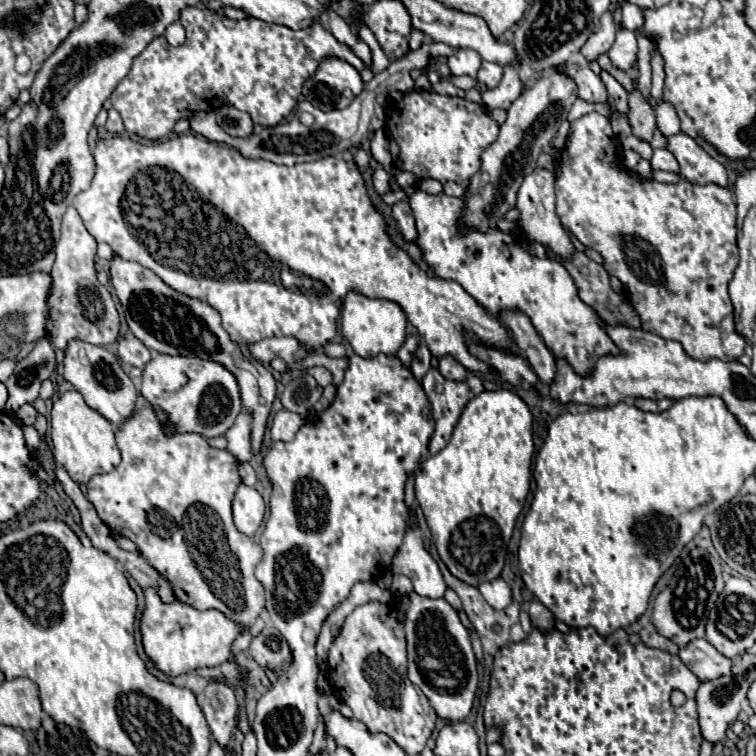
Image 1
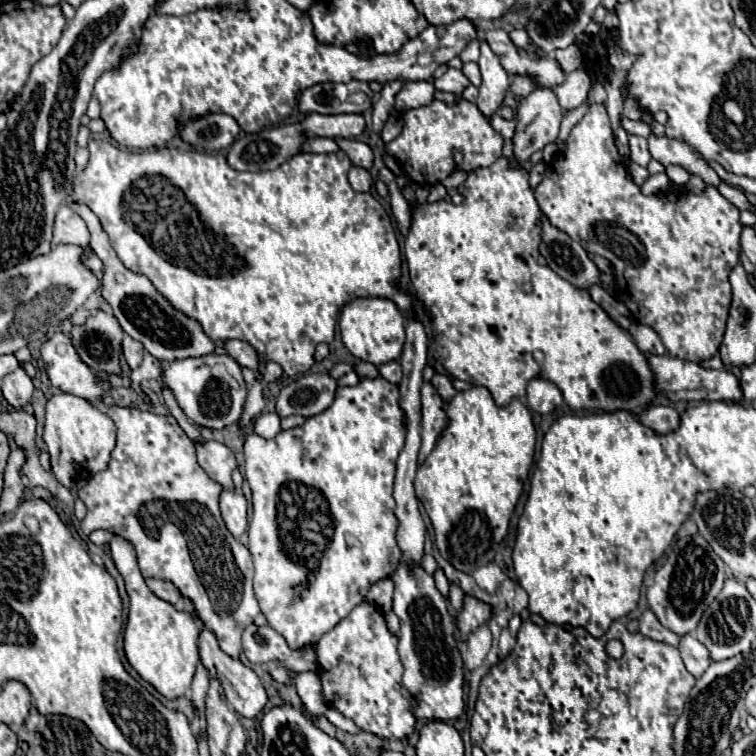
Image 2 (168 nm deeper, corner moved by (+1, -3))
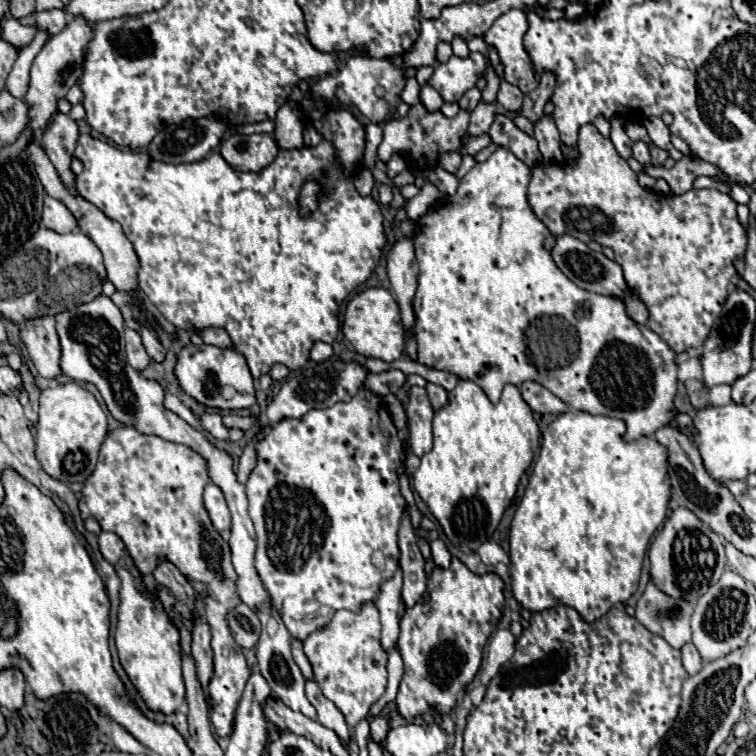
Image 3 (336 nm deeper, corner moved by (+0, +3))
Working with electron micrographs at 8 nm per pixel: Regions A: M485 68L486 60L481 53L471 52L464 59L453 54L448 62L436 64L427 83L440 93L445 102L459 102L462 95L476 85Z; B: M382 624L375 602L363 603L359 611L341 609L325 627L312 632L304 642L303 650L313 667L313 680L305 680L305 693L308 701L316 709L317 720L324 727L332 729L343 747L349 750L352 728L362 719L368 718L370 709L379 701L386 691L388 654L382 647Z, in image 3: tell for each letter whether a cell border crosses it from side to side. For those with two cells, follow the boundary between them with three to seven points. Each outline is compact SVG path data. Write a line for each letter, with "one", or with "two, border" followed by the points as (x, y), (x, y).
A: one
B: two, border (313, 679), (319, 690), (343, 715), (345, 722), (351, 729)

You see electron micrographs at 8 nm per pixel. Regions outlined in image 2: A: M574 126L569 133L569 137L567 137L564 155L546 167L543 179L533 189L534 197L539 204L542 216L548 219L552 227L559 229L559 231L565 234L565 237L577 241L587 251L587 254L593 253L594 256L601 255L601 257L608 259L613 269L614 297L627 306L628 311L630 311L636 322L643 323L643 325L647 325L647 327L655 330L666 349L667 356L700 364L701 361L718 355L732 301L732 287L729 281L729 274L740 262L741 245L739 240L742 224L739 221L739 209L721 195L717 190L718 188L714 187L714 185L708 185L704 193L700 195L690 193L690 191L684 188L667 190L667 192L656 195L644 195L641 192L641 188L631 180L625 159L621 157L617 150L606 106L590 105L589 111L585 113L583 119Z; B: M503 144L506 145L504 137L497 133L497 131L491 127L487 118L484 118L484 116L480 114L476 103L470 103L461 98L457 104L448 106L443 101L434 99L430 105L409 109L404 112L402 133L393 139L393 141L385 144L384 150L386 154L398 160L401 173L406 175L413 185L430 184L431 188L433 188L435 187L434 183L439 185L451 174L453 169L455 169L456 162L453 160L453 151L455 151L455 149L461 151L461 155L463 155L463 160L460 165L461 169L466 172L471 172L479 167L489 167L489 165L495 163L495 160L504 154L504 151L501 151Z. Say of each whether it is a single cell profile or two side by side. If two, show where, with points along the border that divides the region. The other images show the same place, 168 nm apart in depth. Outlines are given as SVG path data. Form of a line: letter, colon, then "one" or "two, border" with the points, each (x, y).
A: one
B: one

